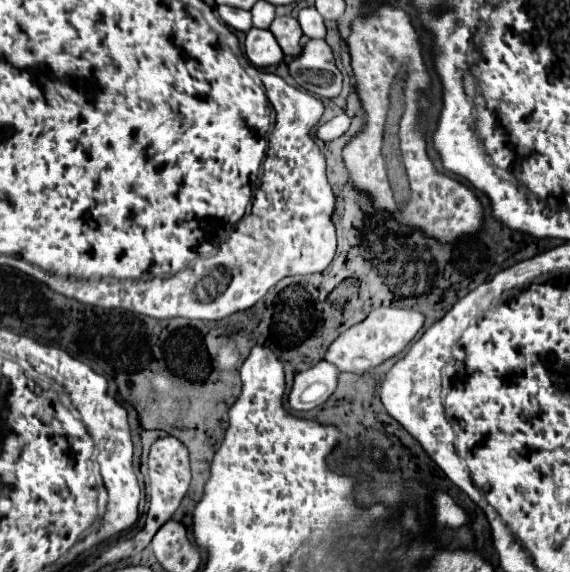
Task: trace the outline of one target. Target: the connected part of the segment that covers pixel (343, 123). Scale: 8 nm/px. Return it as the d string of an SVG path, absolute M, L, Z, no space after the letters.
M339 114L339 116L331 118L329 122L321 124L321 126L317 128L317 136L319 136L321 140L325 140L325 142L335 140L335 138L343 136L343 134L349 130L349 124L351 124L349 116L341 116L341 114Z

